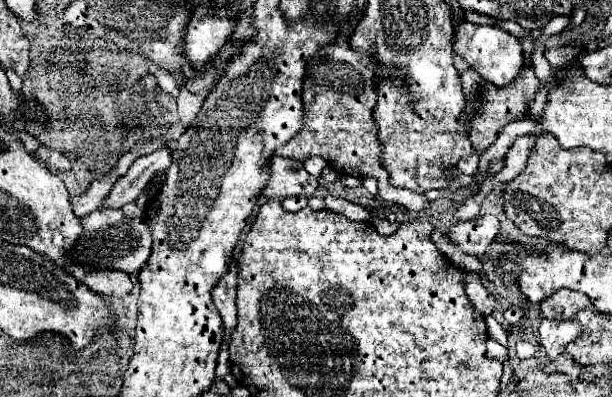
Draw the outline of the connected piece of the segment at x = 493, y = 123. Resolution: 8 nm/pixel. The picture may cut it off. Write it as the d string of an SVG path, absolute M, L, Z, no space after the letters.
M524 54L524 66L522 66L522 72L514 78L512 84L504 86L504 88L496 88L494 84L486 82L480 92L476 94L476 98L472 102L466 102L466 108L462 112L462 116L458 118L458 124L466 126L466 136L470 138L472 142L472 148L476 152L482 152L486 150L494 140L496 140L496 134L500 132L500 128L504 128L506 124L514 122L514 120L520 120L522 116L528 114L528 108L530 104L534 102L536 94L540 92L542 86L548 86L546 80L538 80L536 74L534 74L534 66L528 58L528 54Z

